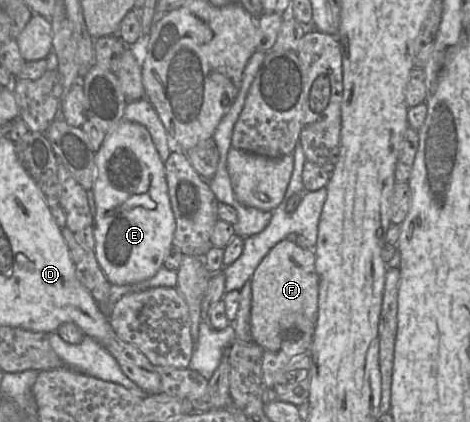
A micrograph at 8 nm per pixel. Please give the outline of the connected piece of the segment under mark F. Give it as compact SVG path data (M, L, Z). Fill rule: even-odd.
M288 239L273 246L261 260L251 277L251 336L263 350L276 352L288 330L298 330L304 336L313 337L318 317L319 278L315 269L315 254L312 249L303 249Z

